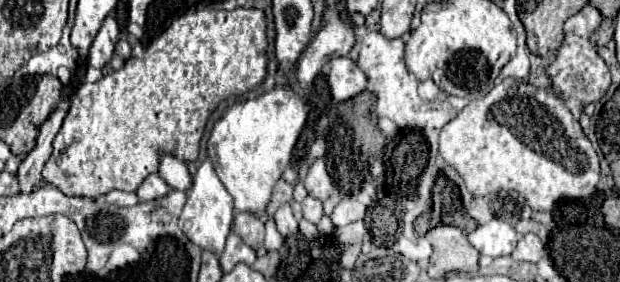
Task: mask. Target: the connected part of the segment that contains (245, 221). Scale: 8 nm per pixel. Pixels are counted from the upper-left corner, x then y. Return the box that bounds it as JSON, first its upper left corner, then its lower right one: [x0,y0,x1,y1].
[232,214,264,250]

